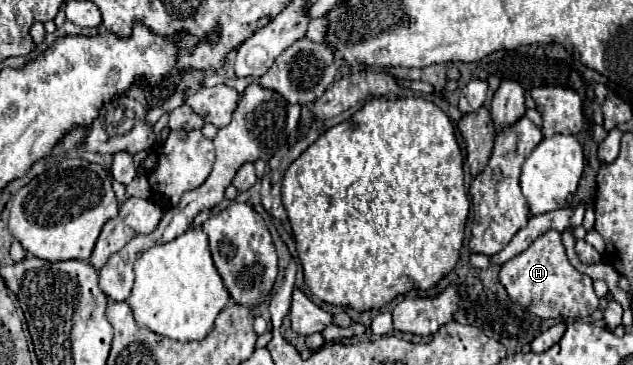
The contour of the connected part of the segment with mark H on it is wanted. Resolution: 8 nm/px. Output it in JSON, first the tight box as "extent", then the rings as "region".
{"extent":[498,231,598,319],"region":[[[546,231],[526,251],[518,253],[510,261],[502,263],[498,273],[500,283],[508,291],[508,297],[542,319],[552,317],[588,317],[598,309],[598,297],[588,275],[578,273],[566,257],[562,237],[558,231]]]}

